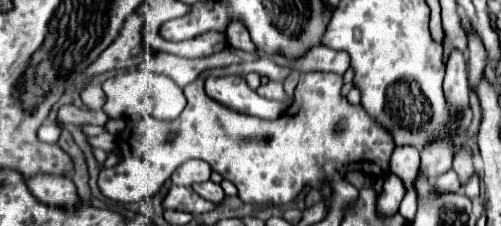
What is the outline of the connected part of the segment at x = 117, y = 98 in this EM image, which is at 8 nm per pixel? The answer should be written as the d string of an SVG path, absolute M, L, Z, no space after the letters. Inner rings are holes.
M151 70L121 74L117 78L103 82L101 88L107 94L107 102L103 110L109 114L109 118L127 118L133 114L143 114L143 116L153 116L159 120L173 120L183 112L183 106L185 106L185 96L181 88L169 76L155 74Z

